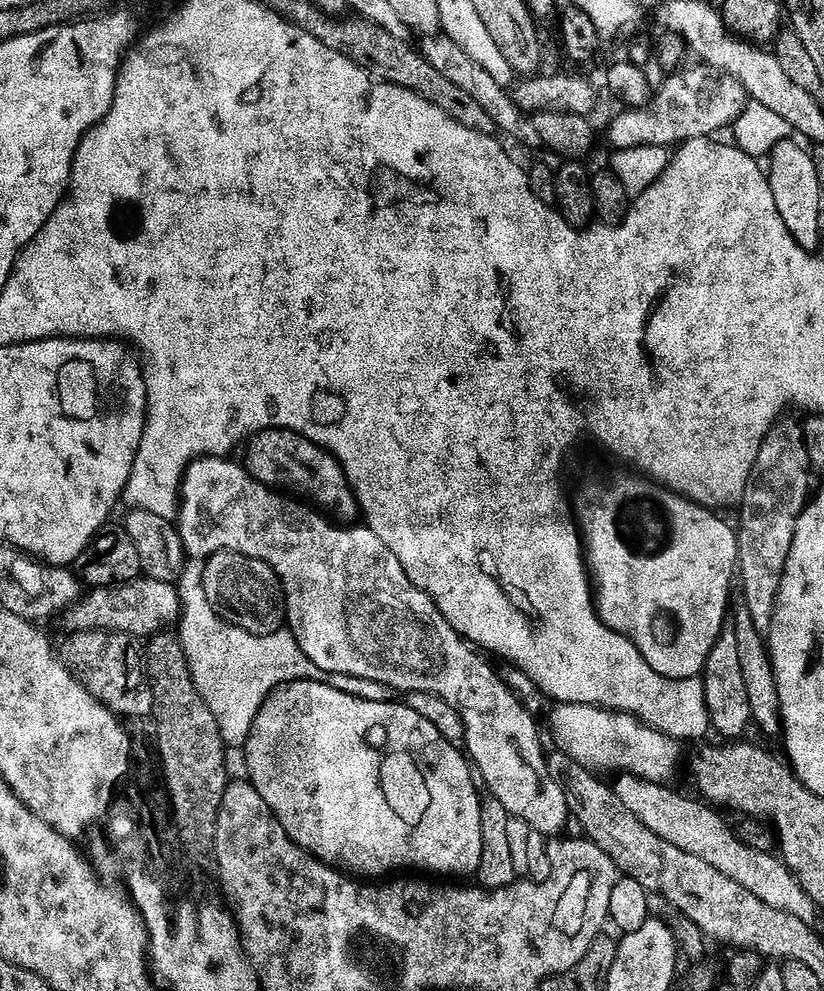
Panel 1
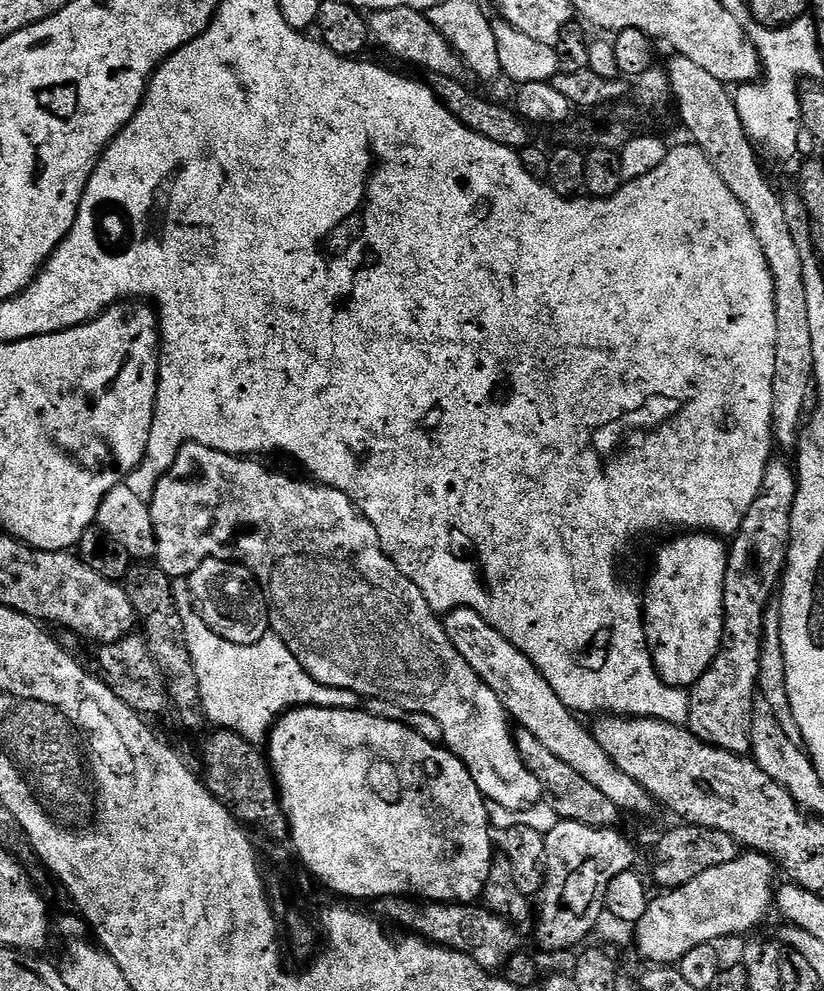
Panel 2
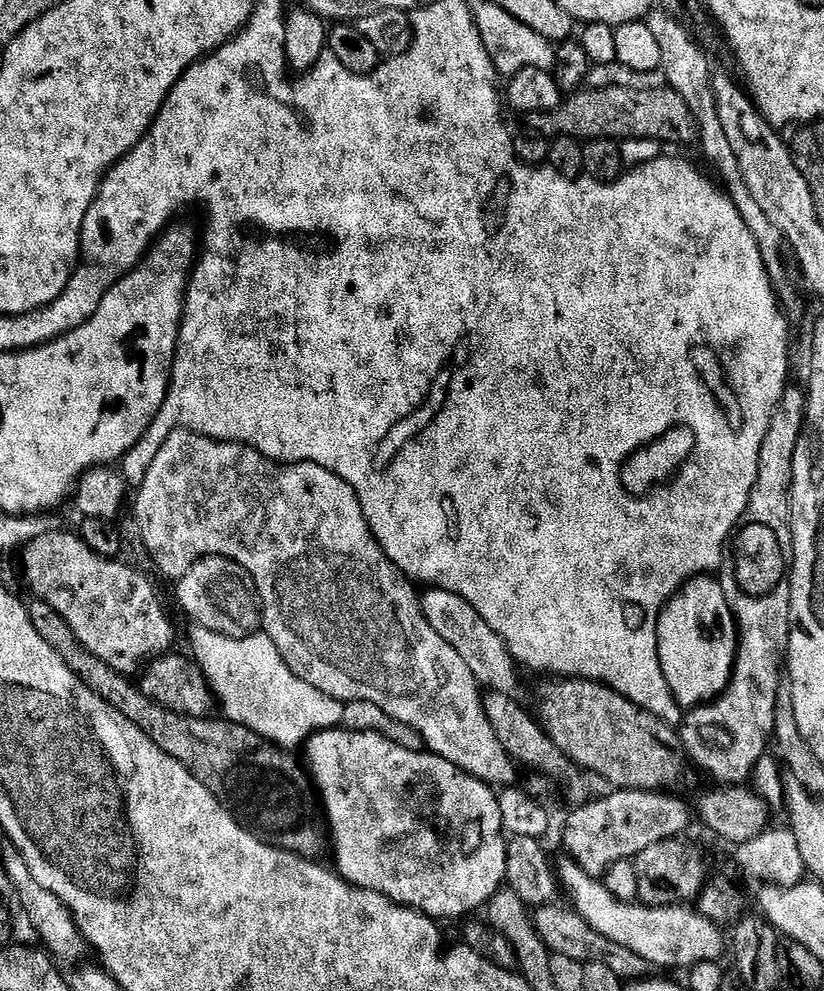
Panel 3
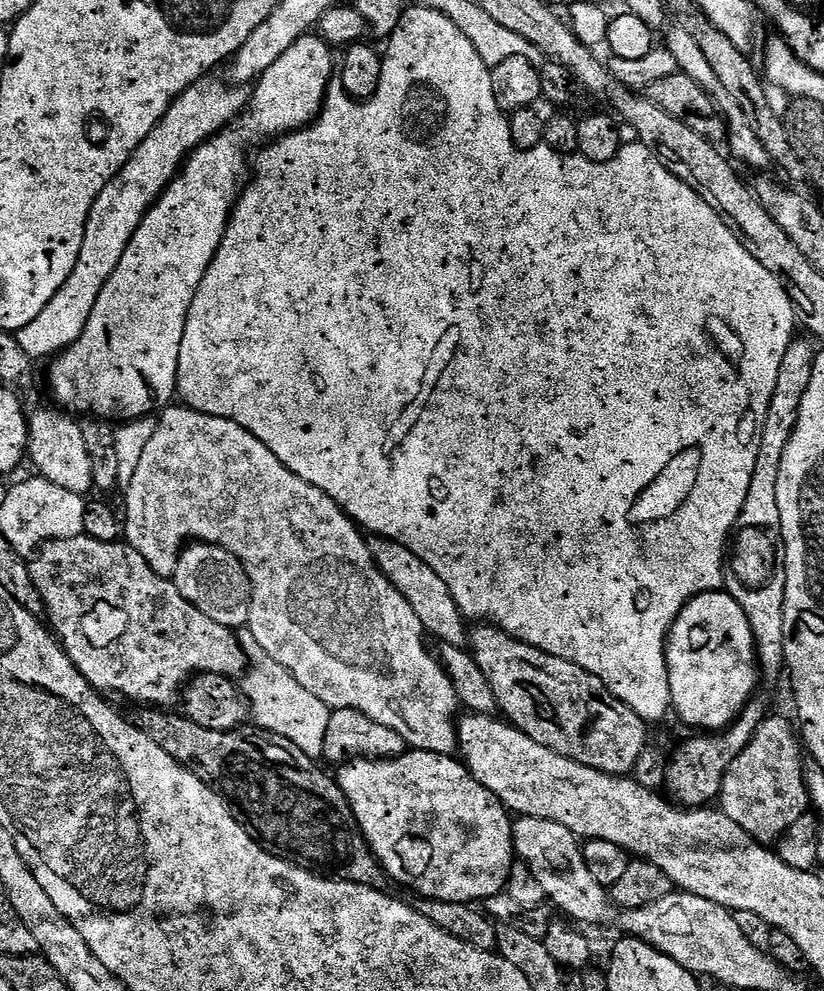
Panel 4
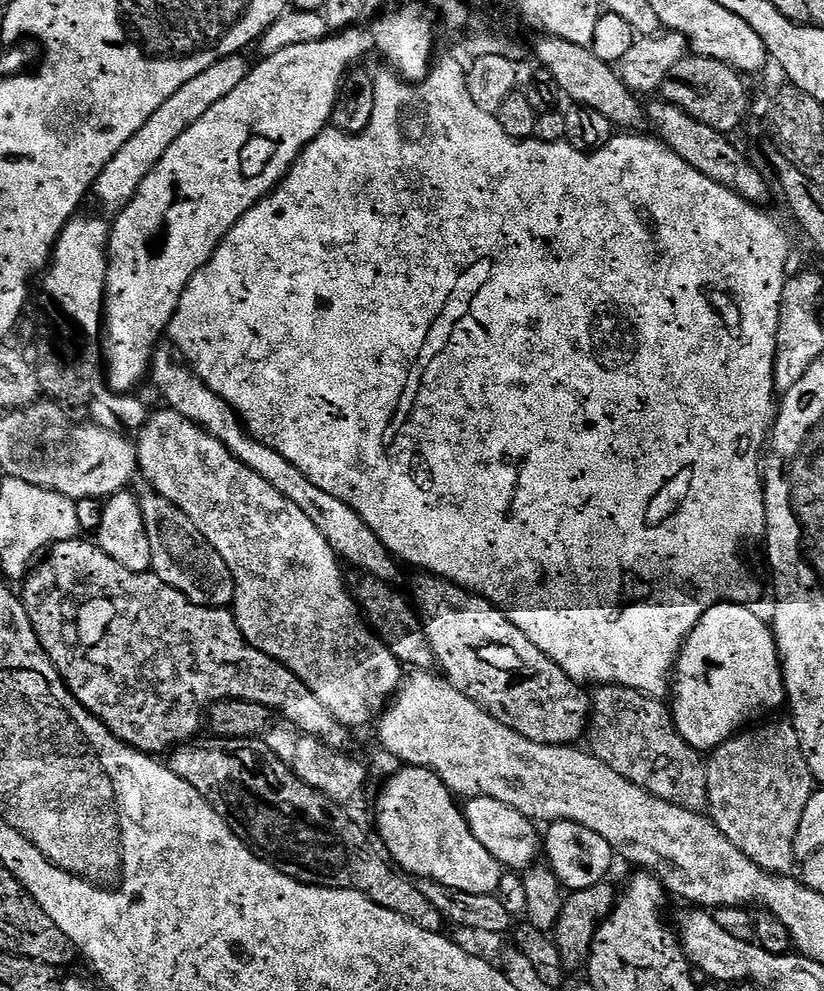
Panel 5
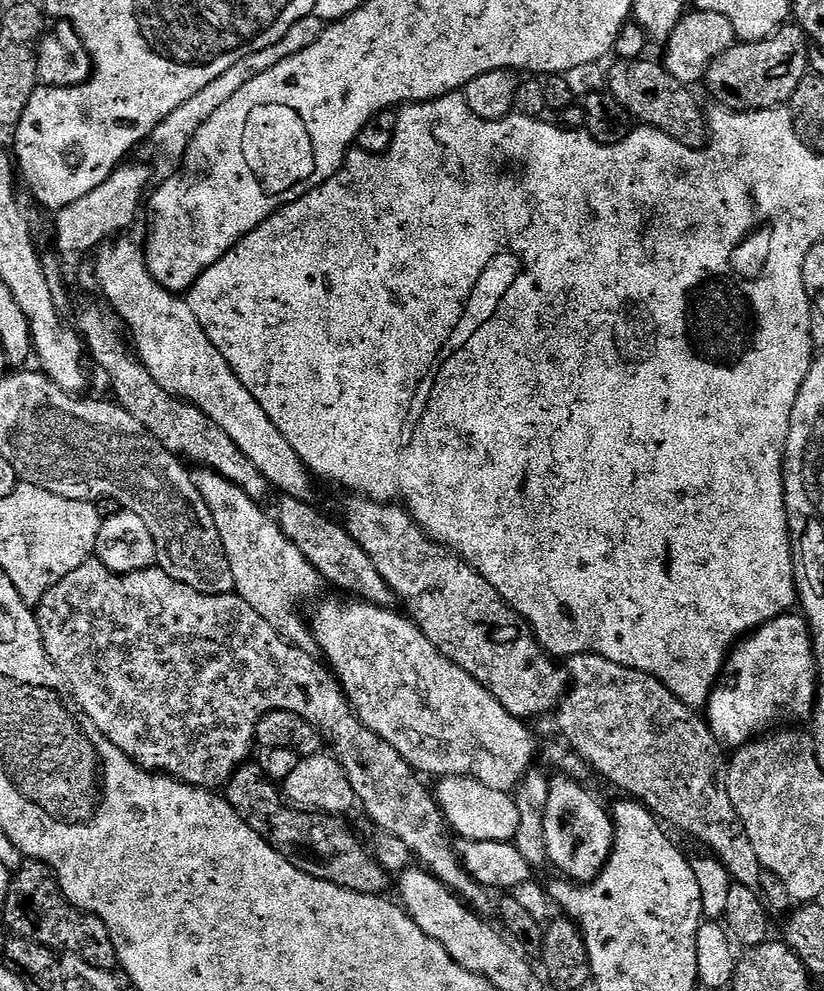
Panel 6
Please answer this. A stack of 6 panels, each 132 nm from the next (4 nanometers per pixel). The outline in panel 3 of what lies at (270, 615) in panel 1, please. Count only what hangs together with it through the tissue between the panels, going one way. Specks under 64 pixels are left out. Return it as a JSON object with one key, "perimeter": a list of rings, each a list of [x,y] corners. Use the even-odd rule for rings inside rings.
{"perimeter":[[[206,556],[197,559],[186,570],[186,574],[181,580],[175,581],[176,600],[180,603],[180,608],[199,627],[206,630],[214,630],[223,636],[235,636],[243,638],[251,636],[254,632],[261,631],[262,628],[262,601],[260,593],[256,591],[254,578],[242,566],[238,566],[232,560],[227,560],[225,556]]]}

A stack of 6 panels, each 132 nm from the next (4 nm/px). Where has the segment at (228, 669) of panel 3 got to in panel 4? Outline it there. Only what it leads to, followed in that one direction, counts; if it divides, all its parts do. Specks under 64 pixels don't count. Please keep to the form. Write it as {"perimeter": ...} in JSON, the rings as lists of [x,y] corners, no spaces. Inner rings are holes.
{"perimeter":[[[241,631],[239,638],[248,663],[242,677],[242,691],[245,698],[248,699],[250,716],[254,724],[256,720],[255,727],[270,732],[274,736],[279,736],[281,741],[287,742],[291,747],[296,748],[301,756],[310,758],[313,762],[323,761],[326,726],[328,725],[330,709],[321,700],[314,698],[314,694],[310,694],[310,690],[306,690],[306,686],[302,686],[302,682],[298,682],[298,678],[294,678],[277,660],[270,658],[270,654],[266,654],[266,650],[262,650],[262,646],[258,646],[252,632]]]}

